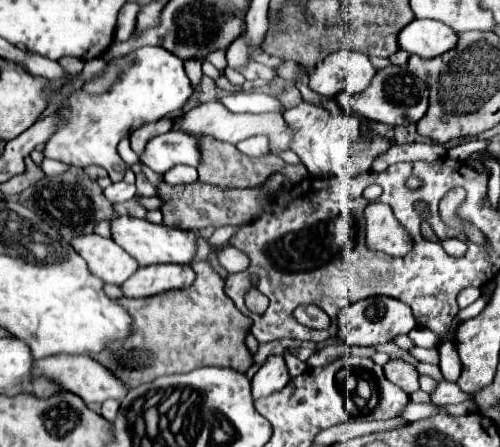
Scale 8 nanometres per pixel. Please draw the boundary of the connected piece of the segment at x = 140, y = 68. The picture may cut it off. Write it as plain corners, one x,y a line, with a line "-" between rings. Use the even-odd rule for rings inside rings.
141,47
121,59
115,59
113,63
125,71
121,81
103,95
87,95
81,89
71,93
63,103
63,107
67,107
69,123
59,127
59,131
47,141
43,153
45,157
67,165
101,165
107,169
111,181
123,181
127,167
117,153
119,141
129,137
143,123
179,113
193,89
189,77
185,75
183,61
161,47

